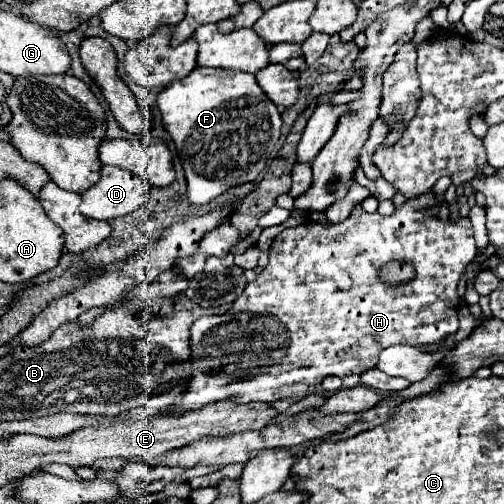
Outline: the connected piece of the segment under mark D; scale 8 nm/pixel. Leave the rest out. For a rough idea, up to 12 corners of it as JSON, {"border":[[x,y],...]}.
{"border":[[102,167],[80,211],[98,221],[146,203],[150,185],[122,167]]}

